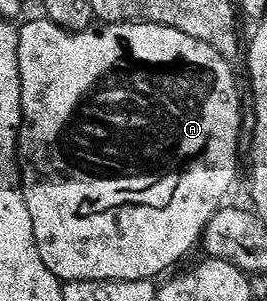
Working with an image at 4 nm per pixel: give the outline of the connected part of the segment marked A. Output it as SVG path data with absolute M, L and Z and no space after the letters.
M40 16L36 22L27 22L19 30L19 71L23 81L23 129L19 140L19 149L22 157L32 162L35 166L40 166L43 171L40 174L24 173L21 178L23 195L29 204L29 216L33 216L33 232L37 236L37 244L41 252L41 260L59 278L59 281L66 284L68 282L83 281L145 281L147 279L158 279L158 274L163 274L174 262L179 262L191 249L200 245L205 228L209 220L228 201L227 193L235 186L235 177L239 174L239 133L243 130L243 102L239 99L239 82L235 79L235 70L230 66L228 55L222 54L217 48L197 40L193 36L185 36L177 28L169 28L161 24L152 22L109 22L96 28L86 30L67 30L64 26L58 26L46 16Z

